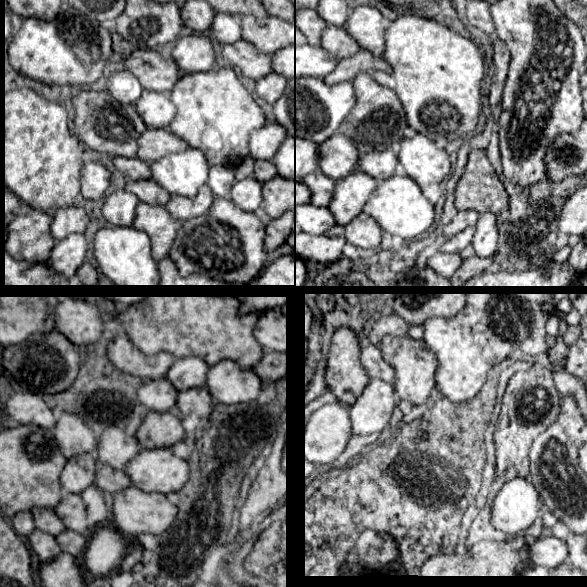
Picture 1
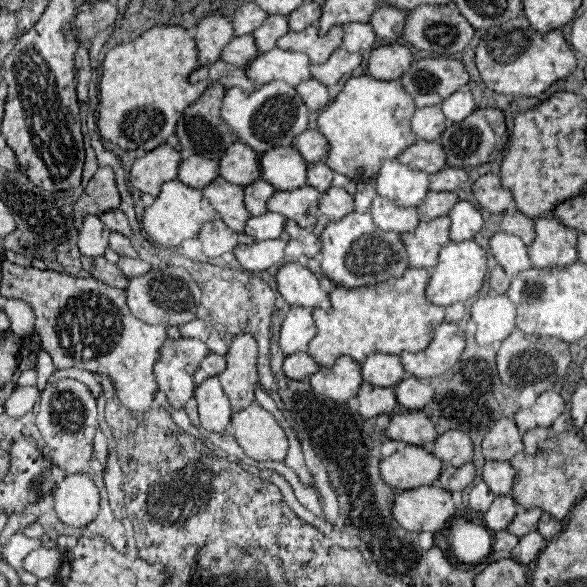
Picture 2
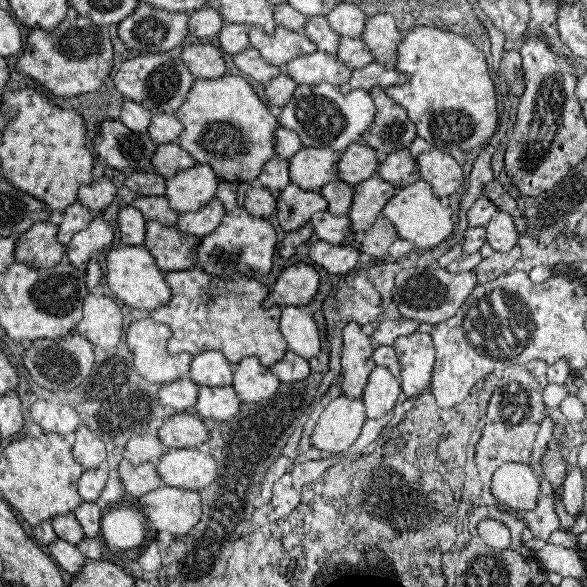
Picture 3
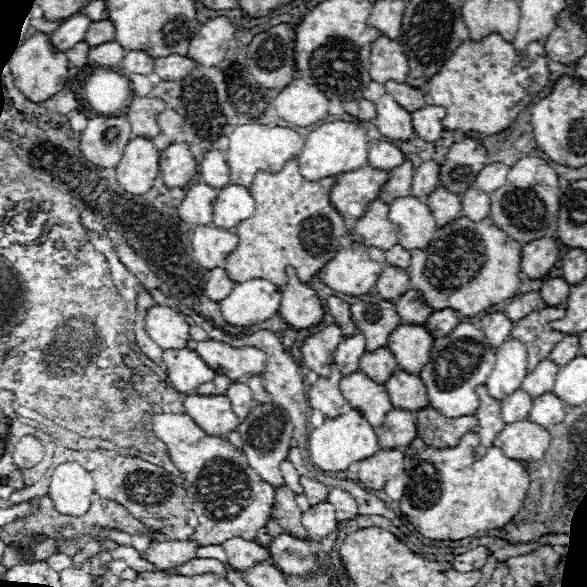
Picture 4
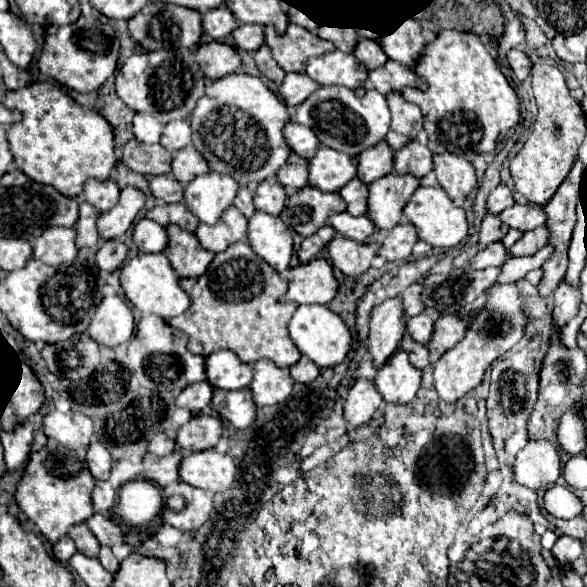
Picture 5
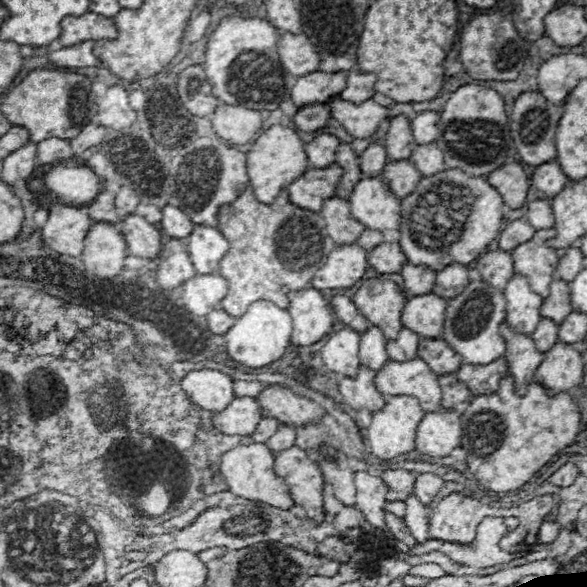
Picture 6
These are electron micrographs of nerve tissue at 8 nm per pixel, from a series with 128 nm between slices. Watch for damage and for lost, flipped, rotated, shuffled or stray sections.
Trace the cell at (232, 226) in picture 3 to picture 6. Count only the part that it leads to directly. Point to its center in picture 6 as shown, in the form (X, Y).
(347, 264)

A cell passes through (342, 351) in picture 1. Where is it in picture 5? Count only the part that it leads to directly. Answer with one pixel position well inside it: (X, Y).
(388, 321)

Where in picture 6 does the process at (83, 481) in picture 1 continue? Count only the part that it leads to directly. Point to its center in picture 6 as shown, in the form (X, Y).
(49, 151)

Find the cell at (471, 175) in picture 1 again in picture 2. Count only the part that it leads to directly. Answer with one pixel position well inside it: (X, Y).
(100, 196)

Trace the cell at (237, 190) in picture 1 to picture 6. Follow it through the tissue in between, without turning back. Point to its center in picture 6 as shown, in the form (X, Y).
(385, 258)

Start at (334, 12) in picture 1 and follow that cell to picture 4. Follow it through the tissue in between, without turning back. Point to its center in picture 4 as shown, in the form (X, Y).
(547, 411)

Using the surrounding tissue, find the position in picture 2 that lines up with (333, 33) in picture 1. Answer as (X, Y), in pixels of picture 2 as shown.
(255, 41)

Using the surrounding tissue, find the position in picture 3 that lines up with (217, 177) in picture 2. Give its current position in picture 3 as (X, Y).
(369, 177)

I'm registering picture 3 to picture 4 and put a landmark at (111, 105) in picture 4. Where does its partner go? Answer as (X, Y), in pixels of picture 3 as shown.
(144, 509)

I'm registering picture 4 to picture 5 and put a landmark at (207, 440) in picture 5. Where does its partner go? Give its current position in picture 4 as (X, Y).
(166, 180)

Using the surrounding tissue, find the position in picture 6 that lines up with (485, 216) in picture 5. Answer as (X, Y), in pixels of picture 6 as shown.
(404, 468)

